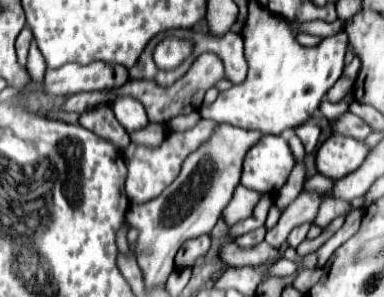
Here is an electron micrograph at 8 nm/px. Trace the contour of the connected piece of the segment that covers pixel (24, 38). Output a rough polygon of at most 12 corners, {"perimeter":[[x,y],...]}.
{"perimeter":[[29,25],[17,37],[19,65],[27,69],[27,55],[33,41]]}

